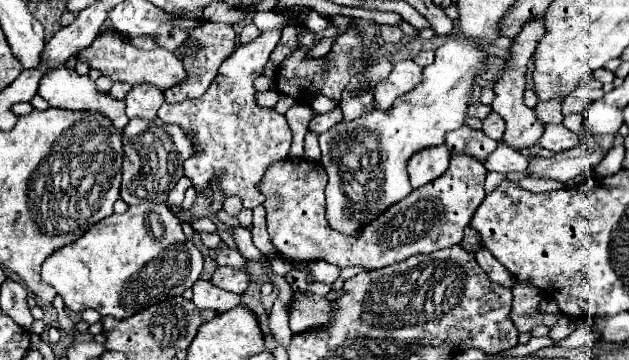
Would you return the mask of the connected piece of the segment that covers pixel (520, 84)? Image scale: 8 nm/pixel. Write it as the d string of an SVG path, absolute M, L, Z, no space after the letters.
M533 20L533 24L527 24L525 26L525 32L521 32L519 36L515 36L515 42L511 46L511 58L507 60L507 66L505 66L505 76L497 82L495 86L495 100L493 100L493 110L503 116L505 120L505 134L503 134L503 142L515 150L525 150L525 148L531 148L539 142L541 138L541 132L545 128L545 124L537 118L537 112L535 108L529 108L525 106L523 102L523 92L525 92L525 68L527 68L527 62L529 58L533 56L535 48L537 48L537 40L541 40L541 32L545 32L543 28L543 20Z

